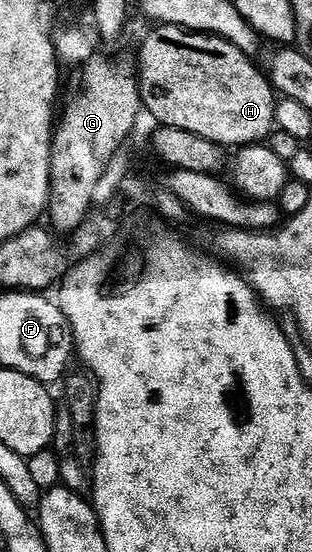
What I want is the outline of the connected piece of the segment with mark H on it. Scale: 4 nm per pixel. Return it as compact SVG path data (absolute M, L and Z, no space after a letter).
M160 24L147 37L137 60L139 96L144 110L159 120L160 126L177 127L193 135L201 135L224 147L251 147L263 143L276 128L277 93L270 80L254 65L248 54L233 43L209 33L180 29L177 25Z

